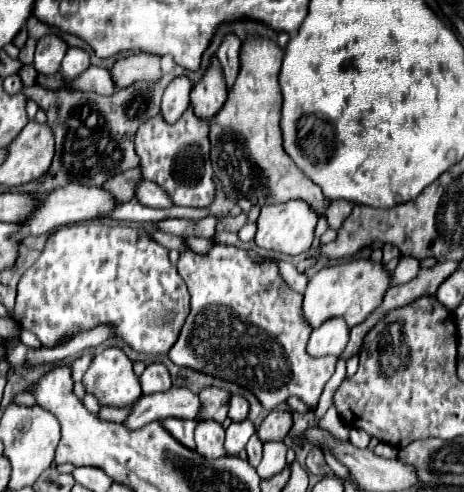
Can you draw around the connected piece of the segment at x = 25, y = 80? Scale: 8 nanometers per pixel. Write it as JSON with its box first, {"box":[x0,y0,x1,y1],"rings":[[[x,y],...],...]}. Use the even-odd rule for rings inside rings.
{"box":[18,65,36,87],"rings":[[[24,65],[20,71],[18,71],[18,77],[22,79],[22,85],[28,87],[28,85],[34,85],[36,83],[36,69],[32,65]]]}

